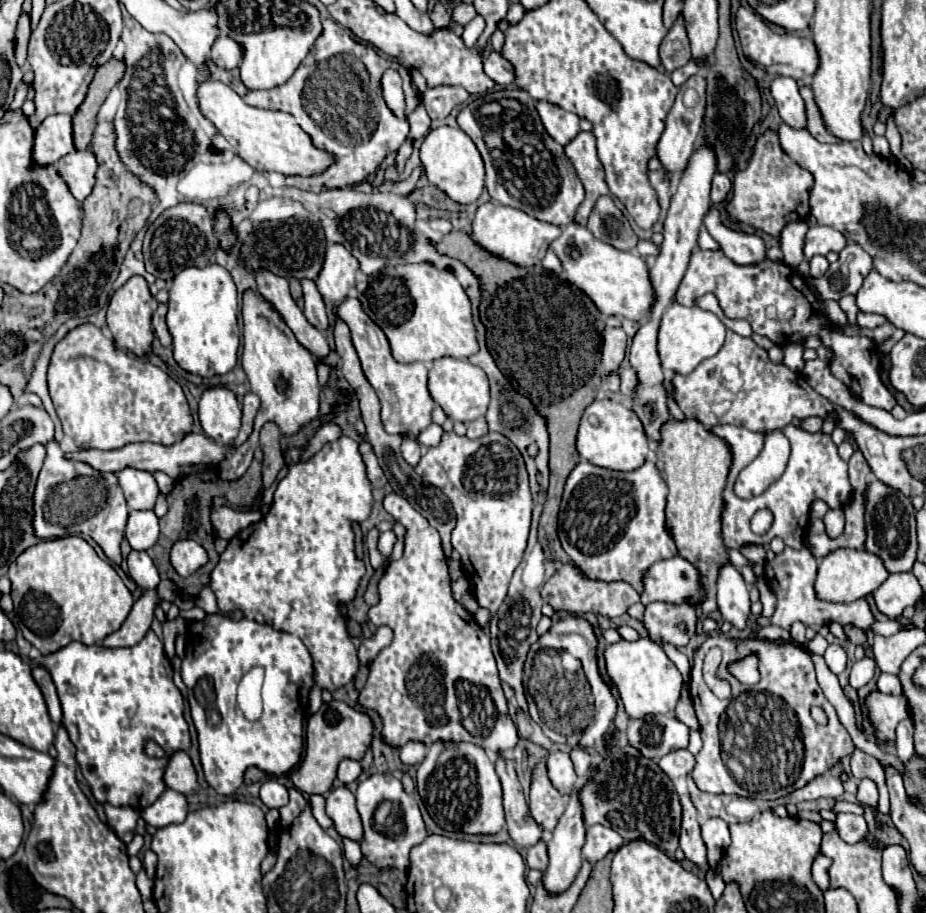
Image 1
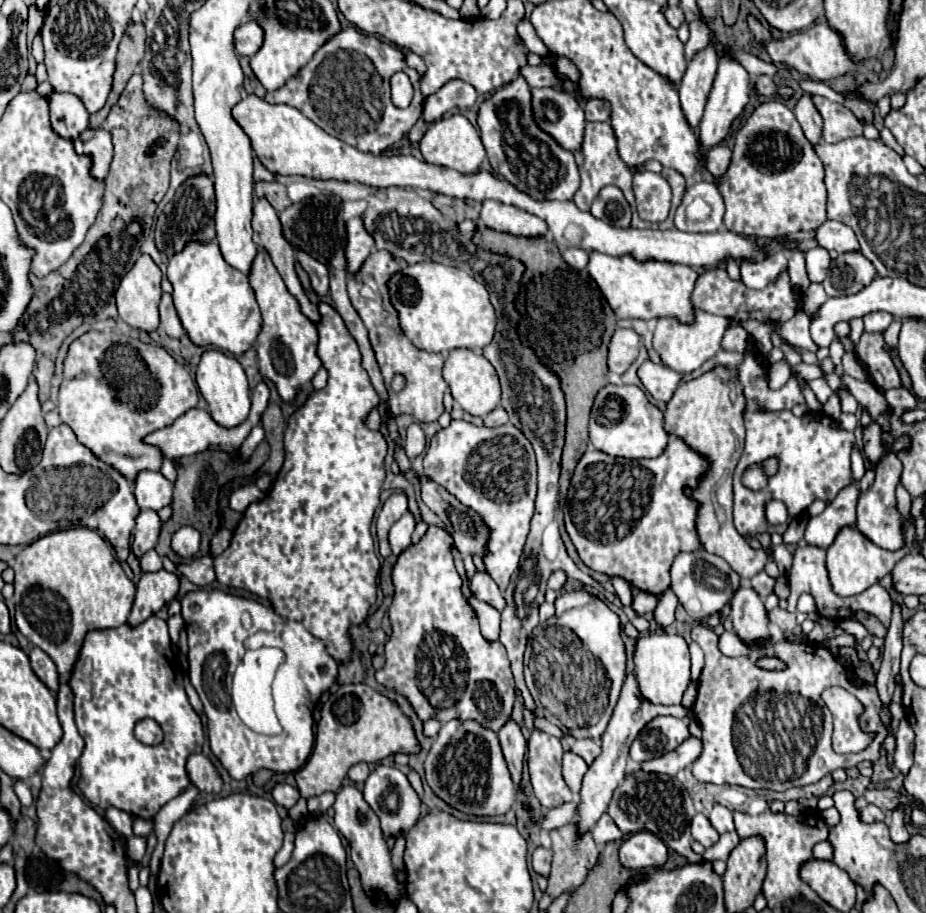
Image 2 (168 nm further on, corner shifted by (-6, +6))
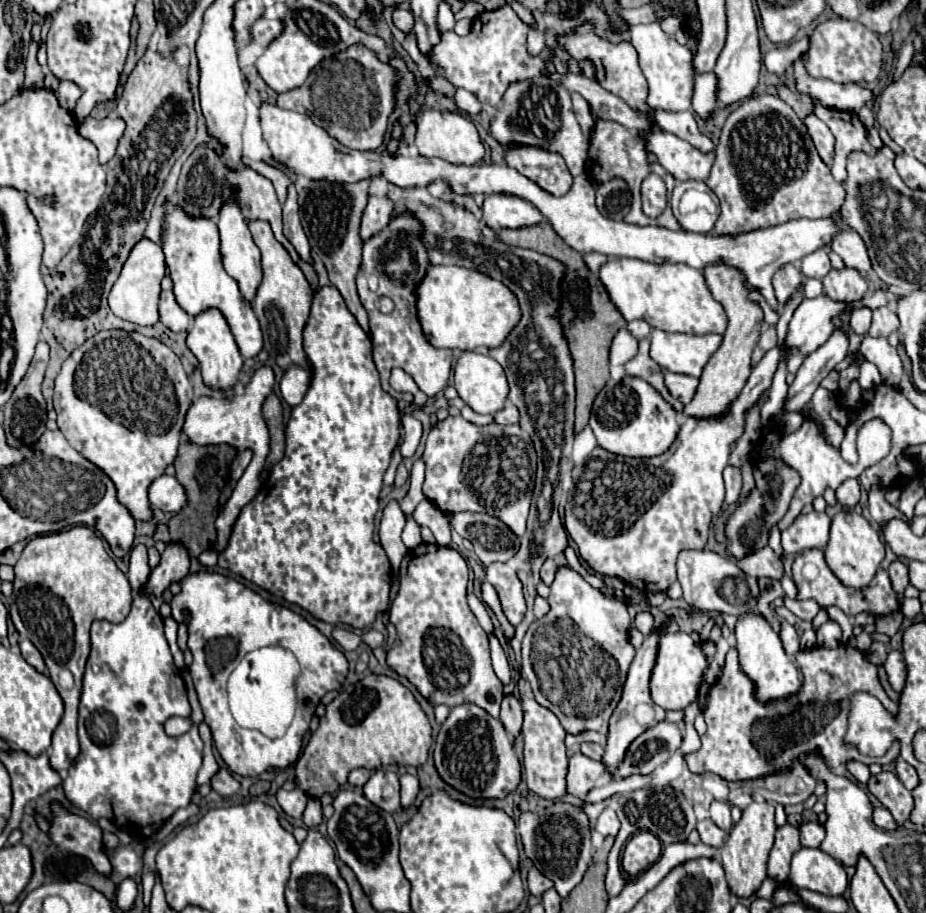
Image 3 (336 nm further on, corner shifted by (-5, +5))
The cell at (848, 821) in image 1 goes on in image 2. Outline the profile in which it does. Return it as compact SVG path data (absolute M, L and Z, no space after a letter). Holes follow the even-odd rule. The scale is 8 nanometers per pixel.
M868 804L866 808L862 808L860 810L860 818L864 820L864 822L878 822L878 820L884 820L886 818L886 814L878 808L878 806L872 806L872 804Z

